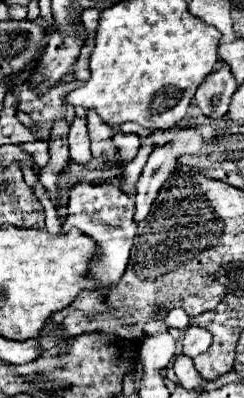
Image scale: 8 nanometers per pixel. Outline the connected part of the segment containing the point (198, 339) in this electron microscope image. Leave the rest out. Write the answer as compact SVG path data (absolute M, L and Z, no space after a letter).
M189 326L183 338L183 354L189 358L195 358L201 352L205 352L209 346L211 346L211 334L205 328Z

